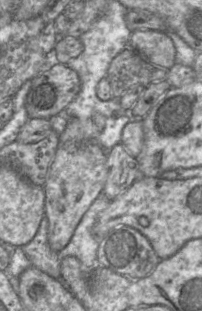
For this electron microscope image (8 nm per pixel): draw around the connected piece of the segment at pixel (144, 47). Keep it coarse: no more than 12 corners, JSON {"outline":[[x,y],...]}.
{"outline":[[133,31],[129,45],[151,64],[170,69],[176,49],[166,32]]}

